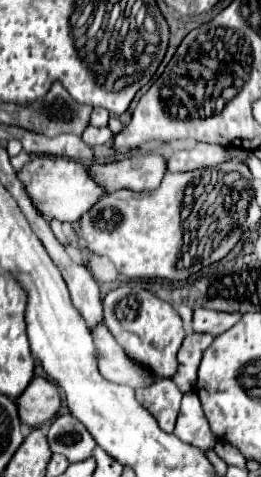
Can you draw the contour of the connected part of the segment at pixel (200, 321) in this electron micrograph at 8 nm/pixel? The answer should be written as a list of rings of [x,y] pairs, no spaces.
[[[196,308],[192,316],[192,328],[196,332],[206,332],[206,334],[222,334],[228,328],[232,328],[240,320],[240,314],[228,314],[228,312],[216,312],[208,308]]]

